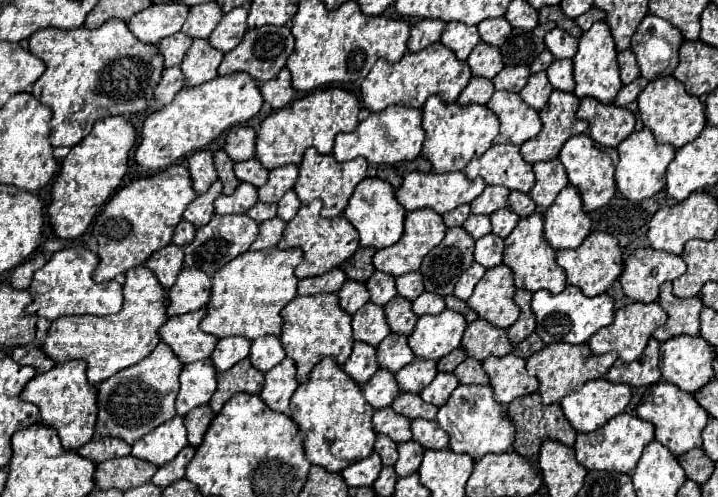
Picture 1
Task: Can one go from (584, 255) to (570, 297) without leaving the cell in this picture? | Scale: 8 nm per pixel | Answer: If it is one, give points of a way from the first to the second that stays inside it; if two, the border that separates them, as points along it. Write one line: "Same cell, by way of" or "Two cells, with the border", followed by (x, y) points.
Two cells, with the border (567, 284), (580, 287), (582, 293), (584, 293), (584, 295), (587, 295), (588, 297), (595, 297), (596, 295), (606, 293)

